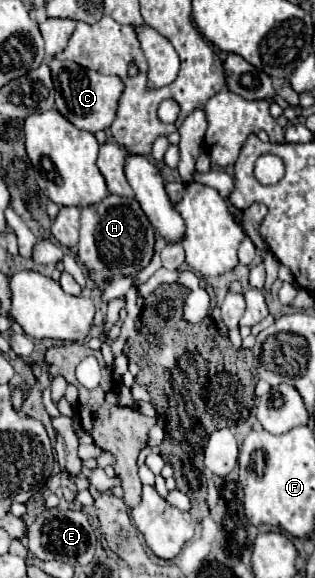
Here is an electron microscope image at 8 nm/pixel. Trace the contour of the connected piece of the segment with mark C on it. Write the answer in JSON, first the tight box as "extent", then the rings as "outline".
{"extent":[50,59,124,133],"outline":[[[50,59],[50,71],[52,71],[52,81],[56,89],[56,109],[78,129],[96,133],[100,129],[108,129],[116,117],[116,105],[118,97],[124,89],[122,81],[118,77],[108,77],[98,71],[90,71],[74,61],[64,61],[64,59]]]}

